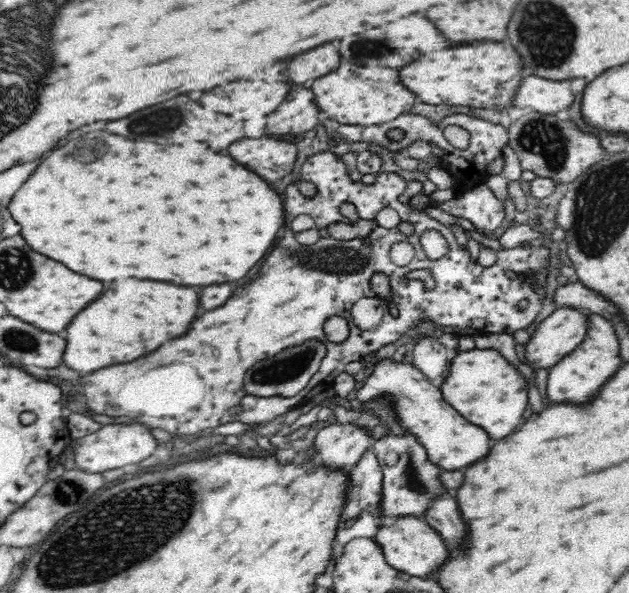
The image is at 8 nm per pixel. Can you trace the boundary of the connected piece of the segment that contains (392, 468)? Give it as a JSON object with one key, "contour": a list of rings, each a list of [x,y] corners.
{"contour":[[[407,433],[401,435],[385,435],[373,440],[370,449],[376,454],[383,471],[381,500],[376,507],[376,514],[381,516],[416,516],[422,517],[435,496],[445,492],[437,479],[442,469],[427,459],[425,447]]]}

